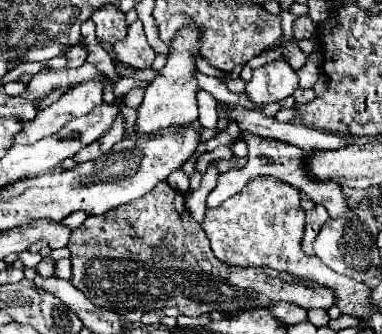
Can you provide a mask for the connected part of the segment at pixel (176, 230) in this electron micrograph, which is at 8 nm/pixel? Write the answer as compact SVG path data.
M158 183L148 195L136 199L136 203L126 203L124 207L116 207L116 211L88 217L88 221L72 231L68 241L68 249L72 251L72 285L84 291L84 295L98 307L116 311L118 315L132 309L154 311L156 307L176 307L182 315L198 317L212 311L234 315L250 307L270 307L280 301L308 309L330 309L336 303L332 287L312 283L312 279L296 279L296 275L272 271L270 267L230 267L220 263L210 249L206 233L190 217L184 201L180 191L174 191L168 183Z

